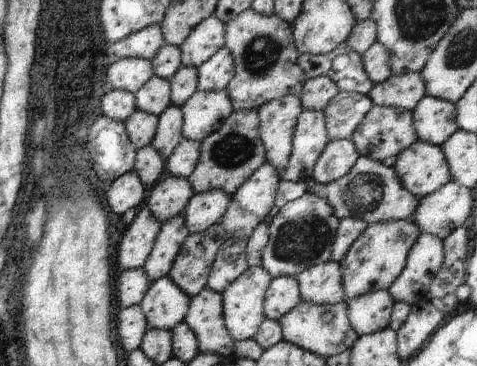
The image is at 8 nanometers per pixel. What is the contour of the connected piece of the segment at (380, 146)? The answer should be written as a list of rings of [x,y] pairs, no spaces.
[[[375,106],[363,117],[356,135],[350,137],[360,156],[383,162],[385,158],[395,158],[399,152],[409,148],[418,138],[413,128],[410,110],[390,106]]]

